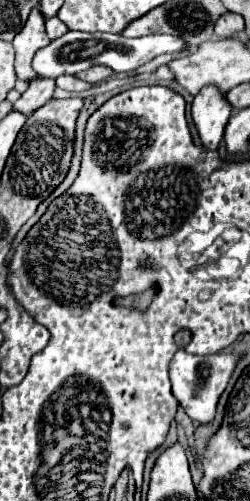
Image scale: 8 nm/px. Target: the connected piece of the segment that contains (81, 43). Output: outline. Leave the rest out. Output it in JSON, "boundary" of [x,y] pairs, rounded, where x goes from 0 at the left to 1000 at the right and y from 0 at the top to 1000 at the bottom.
{"boundary":[[[276,60],[244,76],[212,80],[196,92],[164,96],[132,116],[132,140],[172,156],[228,156],[244,148],[308,148],[348,140],[356,132],[428,132],[468,148],[532,144],[580,124],[612,120],[636,108],[700,106],[740,100],[740,84],[708,72],[612,68],[572,76],[500,76],[476,68],[420,68],[420,64],[292,64]]]}

